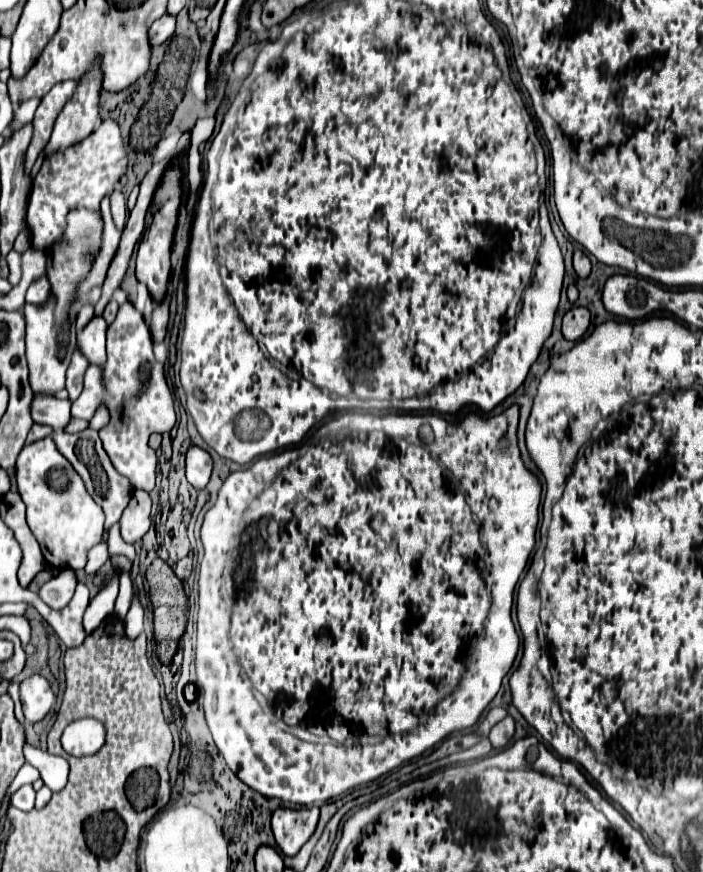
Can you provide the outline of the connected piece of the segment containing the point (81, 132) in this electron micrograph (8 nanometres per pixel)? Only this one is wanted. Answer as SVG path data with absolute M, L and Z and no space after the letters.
M95 66L85 78L79 80L79 88L75 92L75 96L71 98L71 102L67 102L67 106L63 108L63 112L59 114L51 140L45 146L45 158L49 158L51 154L55 154L55 150L65 150L67 146L75 146L75 142L81 142L83 138L87 138L93 132L95 122L99 120L99 92L101 92L101 70L99 66Z

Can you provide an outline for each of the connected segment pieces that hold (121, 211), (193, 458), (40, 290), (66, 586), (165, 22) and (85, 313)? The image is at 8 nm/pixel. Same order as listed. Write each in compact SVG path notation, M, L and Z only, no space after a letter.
M115 190L110 197L110 207L112 217L115 218L115 224L119 230L123 230L127 222L127 200L124 195L121 194L121 190Z
M191 446L187 452L187 480L193 488L203 490L211 476L211 456L199 446Z
M41 278L29 286L25 301L29 304L43 304L47 300L47 296L49 296L49 282L47 282L47 278Z
M63 570L59 576L51 578L47 584L43 584L43 588L39 590L39 596L41 596L41 600L49 608L63 610L71 602L73 592L75 592L75 586L77 586L75 572Z
M169 14L161 16L149 28L149 42L151 42L151 46L163 44L165 40L169 40L173 36L173 32L175 32L175 18L169 16Z
M85 304L83 308L78 312L76 318L76 331L80 333L83 328L89 323L94 316L94 307L91 304Z

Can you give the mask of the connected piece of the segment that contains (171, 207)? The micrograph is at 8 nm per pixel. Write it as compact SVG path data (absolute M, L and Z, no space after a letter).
M169 170L165 174L163 184L159 186L151 210L147 214L147 222L145 222L145 232L141 236L139 242L139 250L137 250L137 280L145 282L151 296L161 302L165 298L167 292L167 284L169 284L169 270L171 270L171 242L173 242L173 232L175 232L175 224L177 224L177 210L179 210L179 198L181 198L181 188L179 188L179 170Z

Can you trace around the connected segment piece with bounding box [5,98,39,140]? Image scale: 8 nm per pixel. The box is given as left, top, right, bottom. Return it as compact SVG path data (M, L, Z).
M31 98L27 102L23 102L15 112L13 112L13 120L11 120L11 130L9 134L5 134L5 140L11 138L11 134L15 134L15 130L23 128L25 124L29 124L33 120L33 114L35 114L35 108L37 108L39 100L37 98Z

